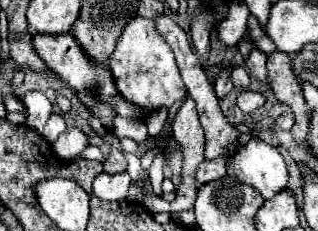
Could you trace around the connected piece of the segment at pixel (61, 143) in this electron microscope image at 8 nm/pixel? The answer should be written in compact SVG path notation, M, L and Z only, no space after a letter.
M66 129L54 143L54 153L64 161L78 161L82 159L82 151L88 147L86 135L80 129Z

